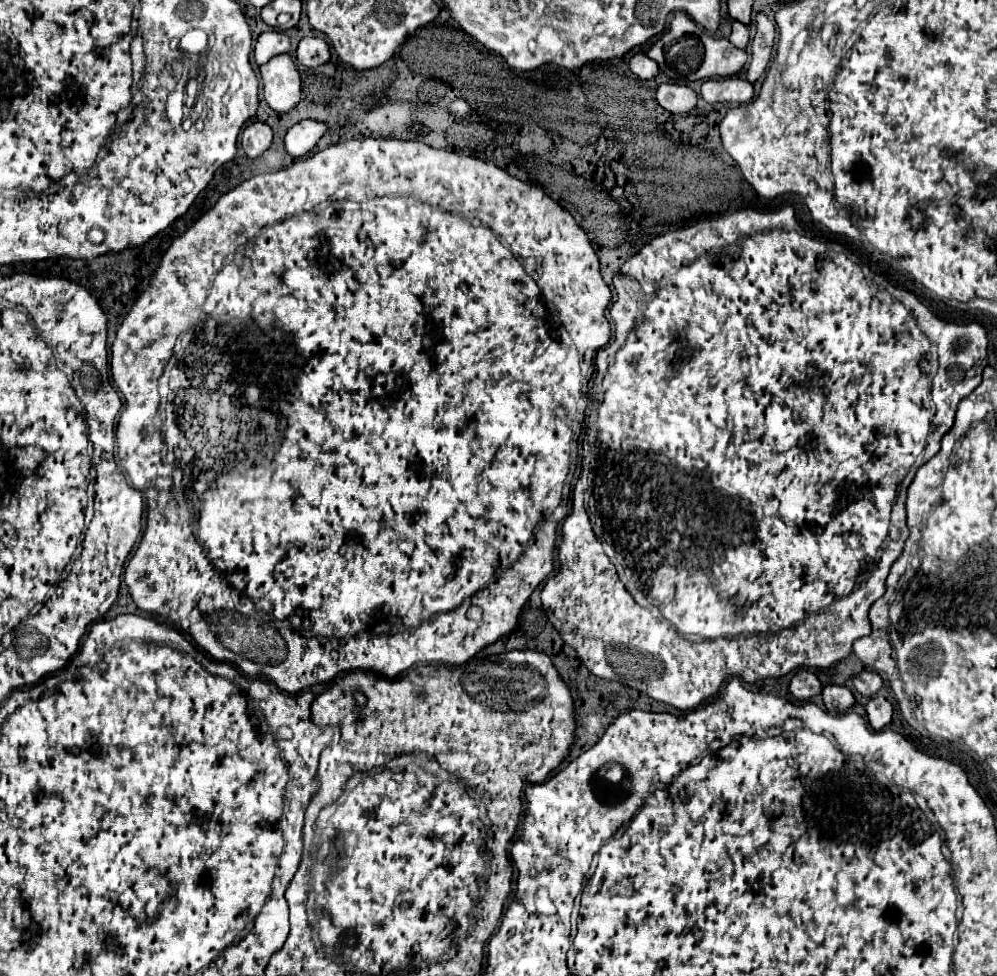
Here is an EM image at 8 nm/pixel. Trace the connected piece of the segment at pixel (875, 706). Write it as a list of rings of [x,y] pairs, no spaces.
[[[881,695],[871,697],[869,703],[865,705],[865,711],[867,711],[867,721],[869,721],[869,725],[871,725],[875,731],[879,731],[881,727],[885,727],[885,725],[891,721],[891,717],[893,717],[893,707],[891,707],[891,703],[889,703],[885,697],[881,697]]]

